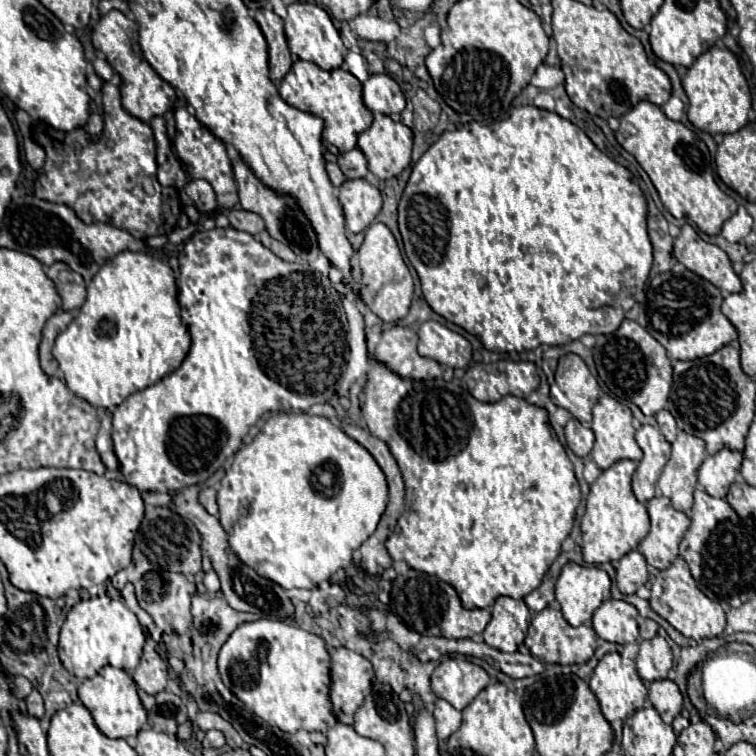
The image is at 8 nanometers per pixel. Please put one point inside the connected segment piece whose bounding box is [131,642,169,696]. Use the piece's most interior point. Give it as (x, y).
(151, 674)

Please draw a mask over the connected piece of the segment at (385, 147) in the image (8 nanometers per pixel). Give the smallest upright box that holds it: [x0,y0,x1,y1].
[359,116,413,180]

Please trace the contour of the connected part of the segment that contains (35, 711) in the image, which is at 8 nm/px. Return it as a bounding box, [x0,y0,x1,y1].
[25,689,45,720]

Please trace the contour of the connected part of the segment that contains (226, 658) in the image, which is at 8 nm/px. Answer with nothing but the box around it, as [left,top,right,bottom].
[219,620,337,734]

